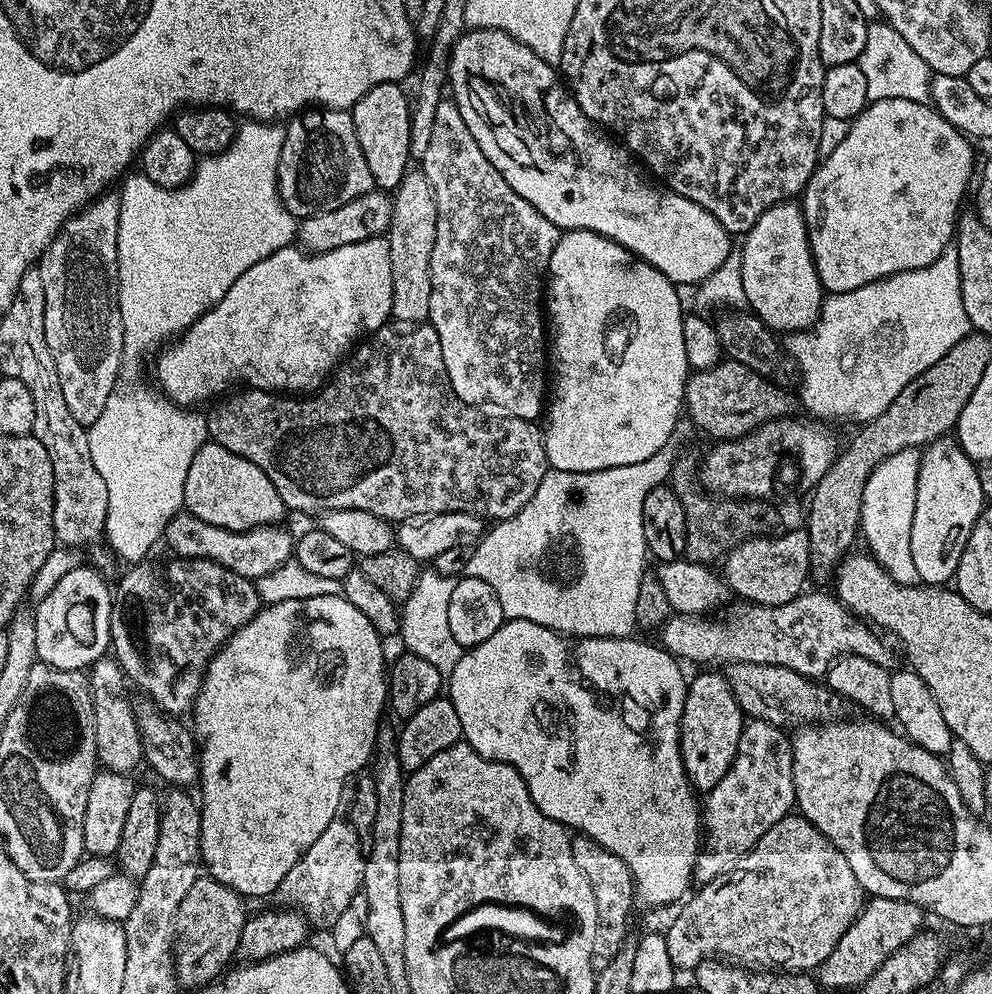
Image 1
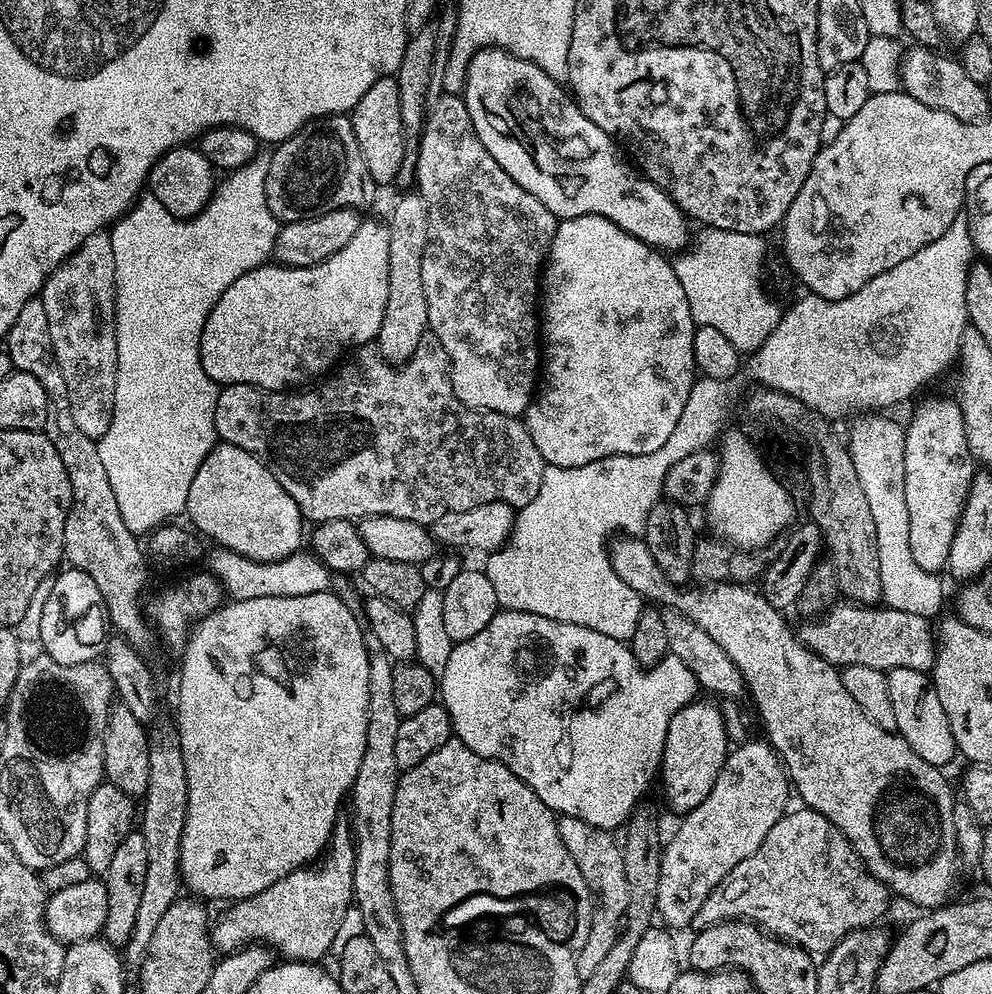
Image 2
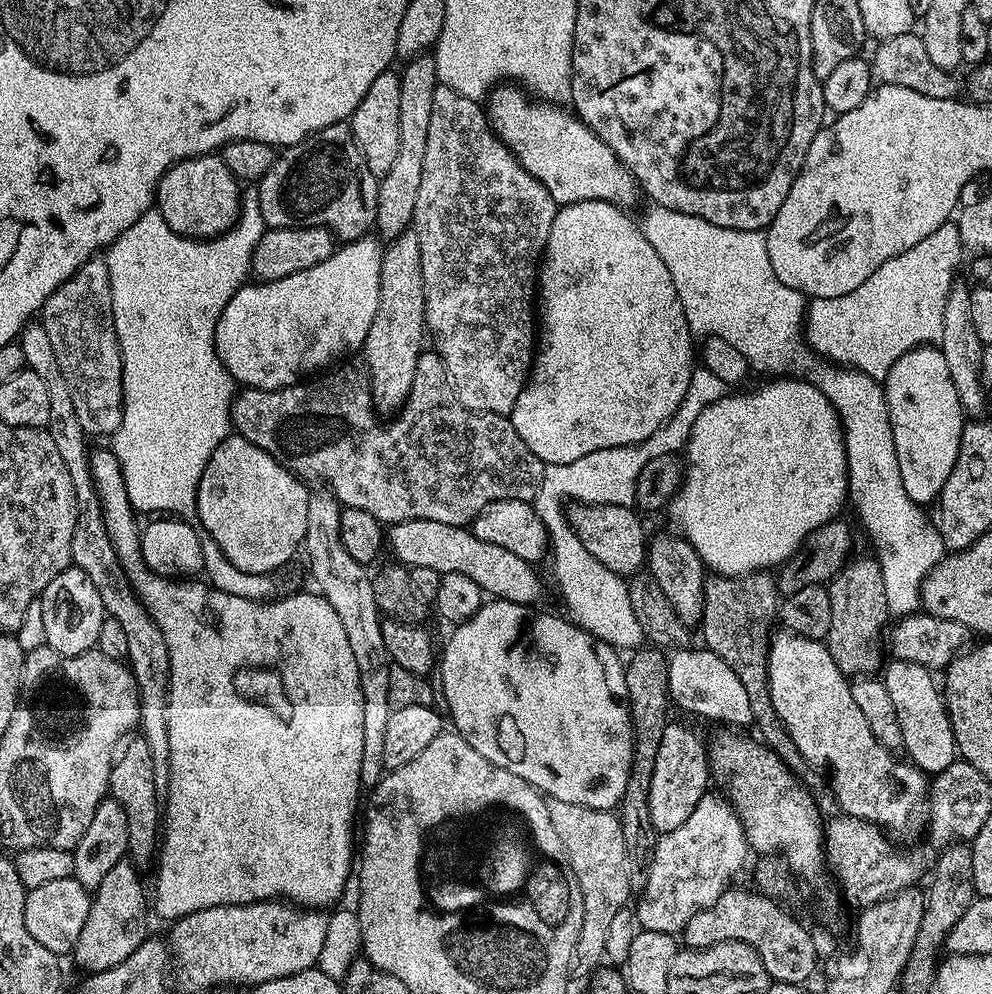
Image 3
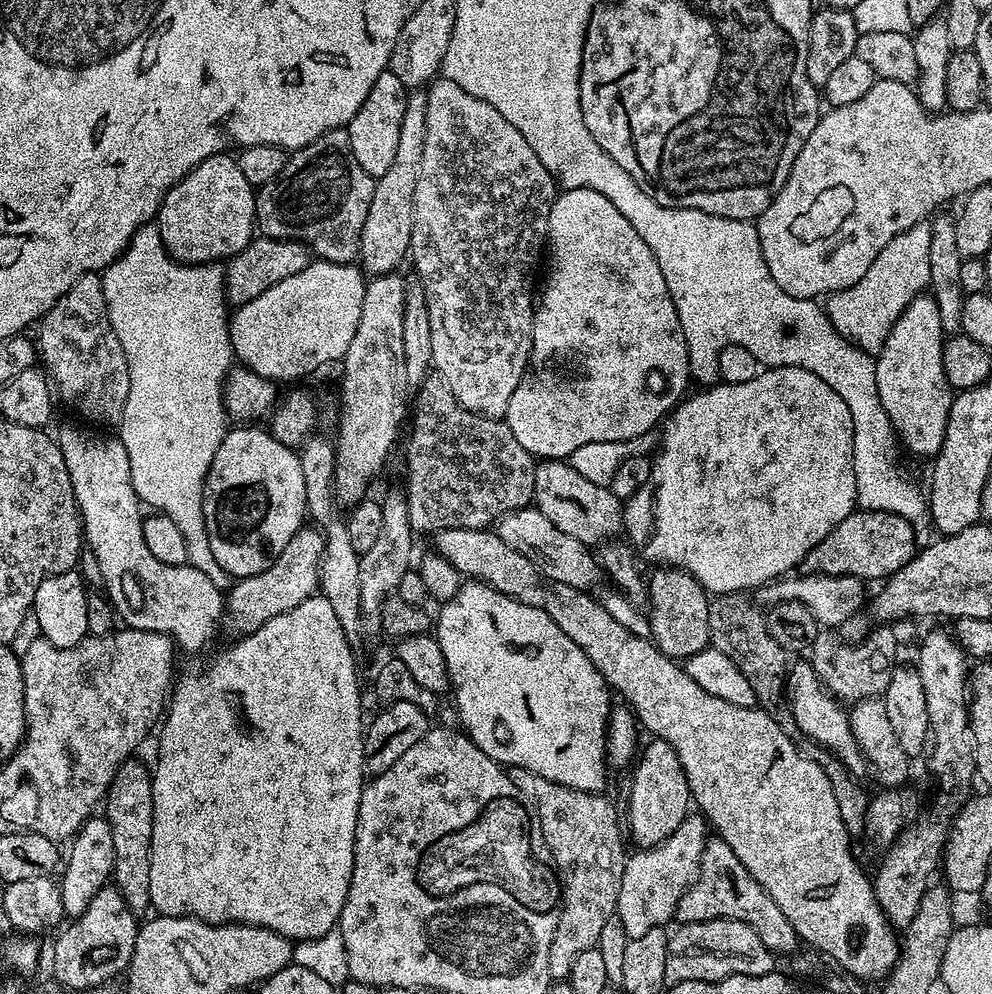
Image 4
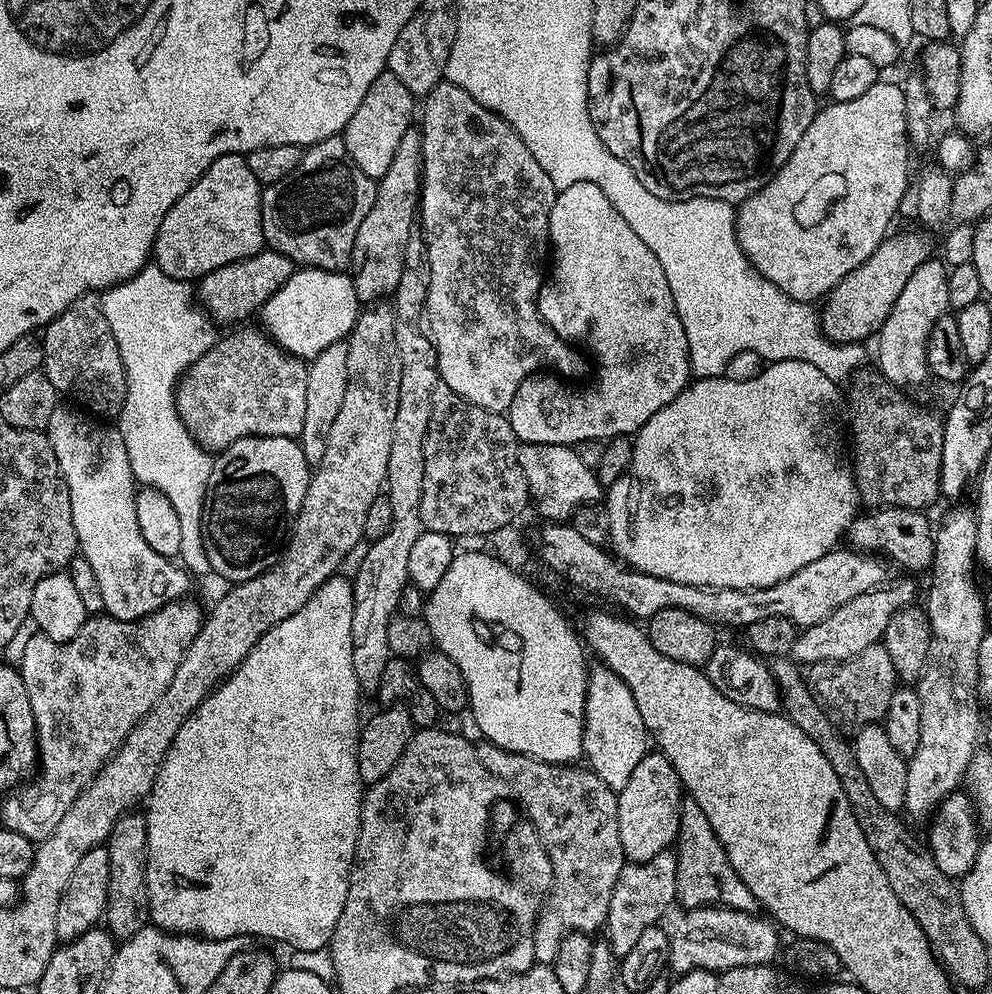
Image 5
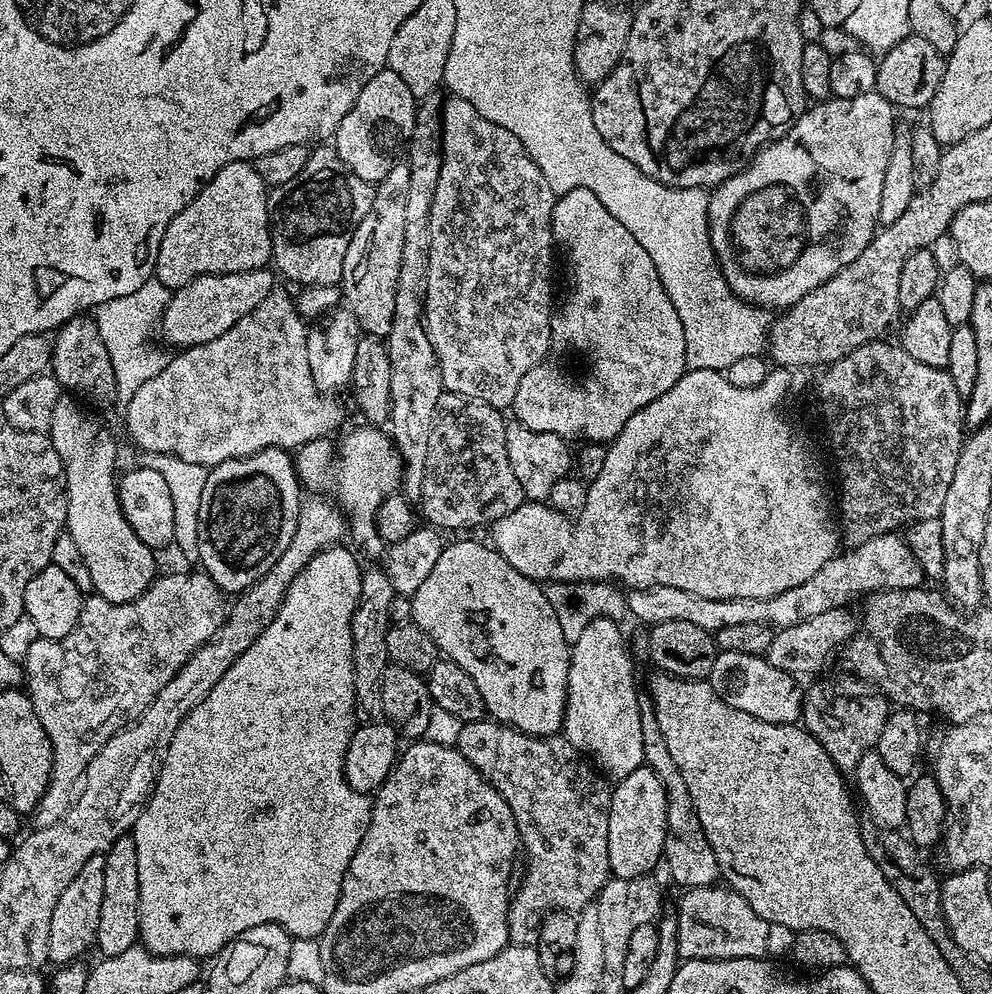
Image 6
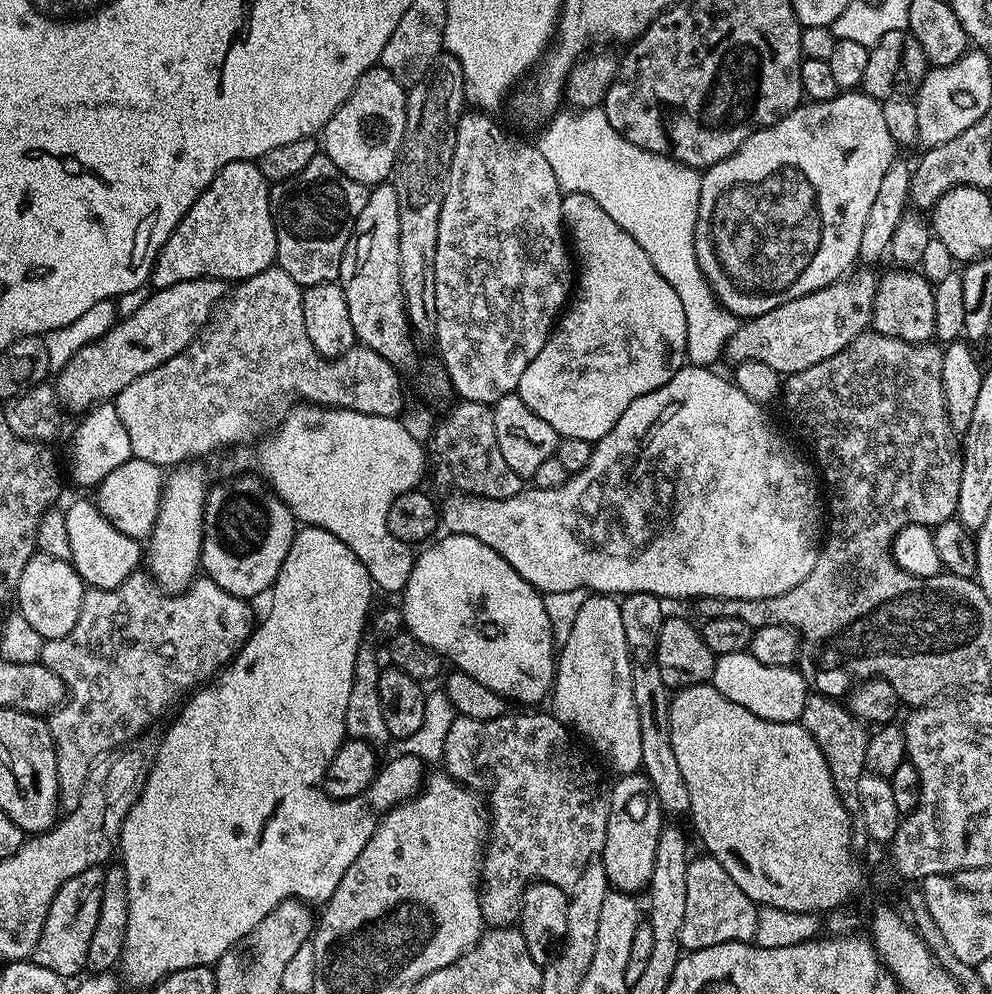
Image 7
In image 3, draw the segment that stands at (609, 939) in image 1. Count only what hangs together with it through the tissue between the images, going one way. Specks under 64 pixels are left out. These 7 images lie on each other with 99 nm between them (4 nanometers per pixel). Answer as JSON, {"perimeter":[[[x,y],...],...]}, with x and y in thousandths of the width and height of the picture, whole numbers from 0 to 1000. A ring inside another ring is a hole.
{"perimeter":[[[552,805],[551,811],[554,827],[558,830],[558,839],[563,839],[563,847],[567,847],[578,886],[585,896],[589,916],[587,934],[579,952],[579,960],[575,964],[573,980],[577,984],[593,984],[606,973],[610,965],[611,940],[614,939],[615,928],[619,920],[634,908],[633,897],[638,896],[631,875],[631,851],[627,847],[625,822],[617,815],[595,815],[577,807]]]}

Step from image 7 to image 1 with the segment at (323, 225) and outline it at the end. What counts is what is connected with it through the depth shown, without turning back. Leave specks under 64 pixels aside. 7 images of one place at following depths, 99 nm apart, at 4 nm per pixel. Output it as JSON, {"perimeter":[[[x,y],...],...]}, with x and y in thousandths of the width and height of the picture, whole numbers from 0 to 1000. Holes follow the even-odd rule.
{"perimeter":[[[311,107],[295,116],[285,131],[284,155],[280,159],[280,195],[294,217],[305,219],[337,211],[376,192],[373,167],[369,167],[369,155],[365,155],[365,147],[361,147],[354,112]]]}

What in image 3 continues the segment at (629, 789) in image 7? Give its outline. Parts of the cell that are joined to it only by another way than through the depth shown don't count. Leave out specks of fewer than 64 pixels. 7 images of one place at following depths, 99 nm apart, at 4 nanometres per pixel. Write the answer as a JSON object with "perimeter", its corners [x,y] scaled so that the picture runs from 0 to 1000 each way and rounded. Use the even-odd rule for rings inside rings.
{"perimeter":[[[675,726],[667,734],[667,747],[659,763],[659,779],[655,782],[653,811],[655,827],[662,838],[683,835],[692,823],[696,823],[700,811],[715,796],[714,748],[698,732]]]}

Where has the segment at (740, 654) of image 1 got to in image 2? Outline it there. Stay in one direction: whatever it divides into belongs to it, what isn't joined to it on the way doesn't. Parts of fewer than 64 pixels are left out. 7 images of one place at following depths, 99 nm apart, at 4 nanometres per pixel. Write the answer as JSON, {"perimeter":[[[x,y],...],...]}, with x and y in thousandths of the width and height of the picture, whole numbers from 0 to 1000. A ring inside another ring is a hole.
{"perimeter":[[[844,606],[830,620],[810,626],[804,639],[817,655],[844,670],[881,670],[881,674],[891,677],[906,672],[939,677],[944,668],[946,640],[941,625],[894,610]]]}

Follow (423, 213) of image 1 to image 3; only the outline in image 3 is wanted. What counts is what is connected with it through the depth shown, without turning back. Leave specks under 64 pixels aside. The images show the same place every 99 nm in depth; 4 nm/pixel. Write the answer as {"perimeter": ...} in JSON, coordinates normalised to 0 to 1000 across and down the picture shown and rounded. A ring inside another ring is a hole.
{"perimeter":[[[412,231],[386,251],[381,316],[373,324],[373,336],[369,336],[365,351],[371,385],[375,388],[375,409],[380,415],[398,416],[411,403],[427,342],[429,346],[425,252],[421,252],[418,232]]]}

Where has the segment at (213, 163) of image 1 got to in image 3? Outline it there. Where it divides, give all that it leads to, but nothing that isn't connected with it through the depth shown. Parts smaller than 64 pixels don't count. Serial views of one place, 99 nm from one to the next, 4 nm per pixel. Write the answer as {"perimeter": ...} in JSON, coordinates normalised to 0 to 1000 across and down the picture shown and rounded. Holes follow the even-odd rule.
{"perimeter":[[[257,192],[245,194],[242,203],[242,218],[238,226],[228,231],[223,237],[216,237],[213,241],[192,241],[189,237],[180,237],[178,233],[172,233],[167,227],[167,219],[156,211],[151,211],[131,227],[115,244],[107,251],[107,261],[111,272],[111,288],[113,289],[113,315],[115,316],[115,328],[121,345],[121,355],[125,361],[125,415],[123,416],[123,429],[115,436],[111,443],[111,453],[117,458],[117,464],[121,467],[123,481],[127,485],[127,497],[131,501],[134,512],[138,516],[153,515],[149,517],[172,517],[177,521],[190,521],[198,513],[198,494],[202,488],[202,482],[206,476],[208,465],[212,465],[212,457],[235,434],[234,429],[234,404],[238,400],[240,387],[235,382],[228,368],[218,355],[218,325],[228,312],[228,304],[236,300],[240,291],[246,289],[254,272],[254,257],[268,231],[268,226],[262,214],[262,199]]]}

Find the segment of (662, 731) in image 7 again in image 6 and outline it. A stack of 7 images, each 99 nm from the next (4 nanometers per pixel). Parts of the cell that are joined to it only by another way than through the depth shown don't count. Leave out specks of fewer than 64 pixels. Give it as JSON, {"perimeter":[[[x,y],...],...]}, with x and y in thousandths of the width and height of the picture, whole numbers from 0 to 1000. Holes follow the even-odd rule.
{"perimeter":[[[646,699],[643,706],[643,714],[647,718],[647,755],[649,756],[649,769],[663,779],[667,791],[671,795],[671,835],[673,842],[669,848],[668,868],[673,868],[673,877],[677,880],[677,885],[681,889],[686,889],[686,894],[707,893],[713,889],[723,888],[726,881],[726,872],[720,863],[720,855],[712,843],[711,835],[708,835],[708,827],[704,823],[704,811],[700,811],[700,803],[696,803],[696,794],[692,792],[692,783],[688,783],[688,775],[683,775],[683,767],[675,760],[675,755],[671,752],[671,742],[667,739],[667,730],[663,730],[663,718],[657,708],[656,700]]]}

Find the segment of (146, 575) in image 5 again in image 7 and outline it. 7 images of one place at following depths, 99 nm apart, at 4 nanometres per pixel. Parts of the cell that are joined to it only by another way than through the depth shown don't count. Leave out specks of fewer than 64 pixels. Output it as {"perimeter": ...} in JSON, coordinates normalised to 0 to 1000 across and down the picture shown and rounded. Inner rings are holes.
{"perimeter":[[[92,502],[75,504],[70,511],[67,511],[65,524],[71,540],[73,568],[88,591],[117,592],[123,586],[127,586],[132,575],[142,570],[142,544],[123,537],[123,533],[113,528]]]}

